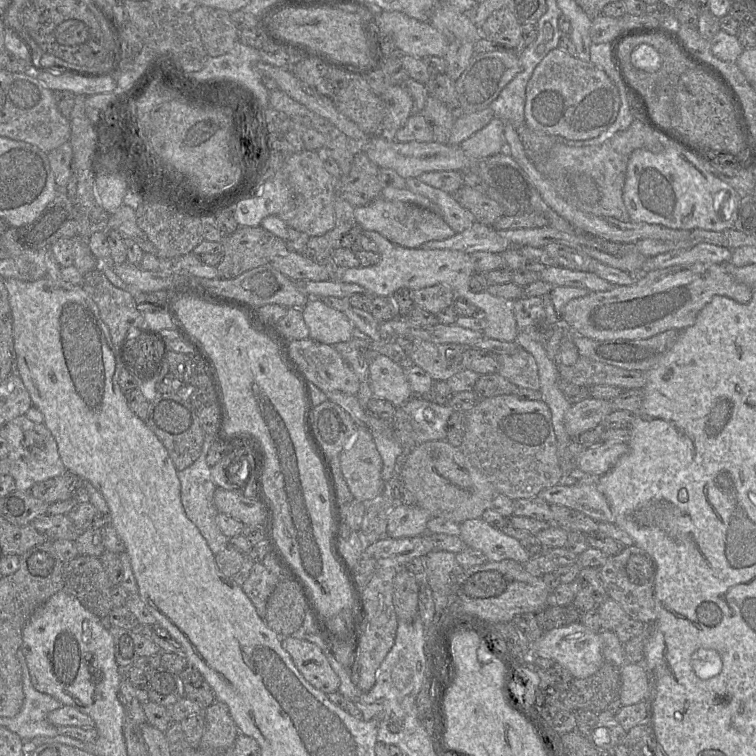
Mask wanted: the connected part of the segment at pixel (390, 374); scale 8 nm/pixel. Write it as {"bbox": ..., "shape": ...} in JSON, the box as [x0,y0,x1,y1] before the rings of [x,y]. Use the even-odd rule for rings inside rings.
{"bbox":[369,354,412,407],"shape":[[[379,354],[369,363],[369,384],[373,396],[401,407],[412,396],[405,370],[387,356]]]}

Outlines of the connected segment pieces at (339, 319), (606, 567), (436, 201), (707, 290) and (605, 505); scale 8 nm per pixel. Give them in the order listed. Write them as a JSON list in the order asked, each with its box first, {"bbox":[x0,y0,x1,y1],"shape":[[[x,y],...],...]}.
[{"bbox":[301,298,353,345],"shape":[[[309,298],[301,309],[309,338],[322,344],[335,345],[352,338],[353,324],[344,313],[327,306],[321,298]]]},{"bbox":[599,545,656,624],"shape":[[[635,545],[624,547],[619,554],[608,556],[599,571],[608,597],[619,603],[630,618],[644,624],[652,624],[655,621],[656,563],[649,553]]]},{"bbox":[405,178,473,233],"shape":[[[407,178],[405,180],[409,190],[428,198],[432,202],[435,211],[443,217],[455,233],[461,233],[473,224],[472,215],[455,200],[452,194],[427,185],[419,178]]]},{"bbox":[561,263,752,340],"shape":[[[697,263],[672,266],[641,274],[628,286],[612,286],[606,291],[590,292],[572,299],[562,310],[561,323],[574,334],[594,340],[646,339],[669,329],[680,331],[692,325],[700,310],[713,296],[727,296],[736,302],[747,303],[752,297],[752,289],[735,280],[725,270],[725,265]]]},{"bbox":[538,473,614,523],"shape":[[[578,473],[578,481],[574,485],[558,484],[543,490],[538,496],[544,499],[549,504],[558,504],[580,511],[591,517],[597,522],[614,523],[614,515],[606,497],[598,490],[598,479],[600,476]]]}]

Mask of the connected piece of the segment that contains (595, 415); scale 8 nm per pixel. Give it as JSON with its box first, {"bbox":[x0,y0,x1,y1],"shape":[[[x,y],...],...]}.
{"bbox":[564,397,613,439],"shape":[[[588,397],[570,406],[565,414],[564,424],[568,435],[577,439],[581,434],[597,427],[601,421],[613,412],[610,400]]]}

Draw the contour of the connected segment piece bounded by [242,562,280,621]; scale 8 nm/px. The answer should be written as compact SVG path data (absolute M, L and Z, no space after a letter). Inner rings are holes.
M254 563L249 577L242 589L256 608L257 614L265 621L266 605L271 593L280 579L269 571L262 563Z

